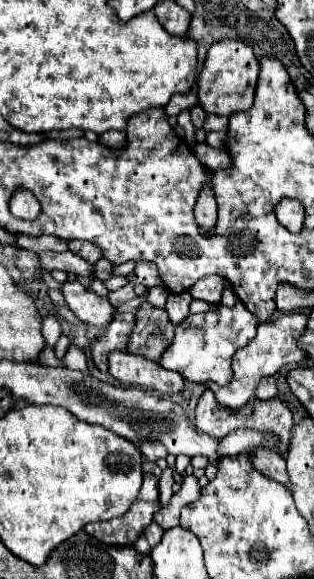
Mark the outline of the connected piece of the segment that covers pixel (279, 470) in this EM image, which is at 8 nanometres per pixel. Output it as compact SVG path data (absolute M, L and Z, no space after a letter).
M260 447L256 451L250 451L252 455L252 463L258 467L258 471L262 471L266 477L286 485L288 483L288 471L286 471L286 459L270 449L270 447Z

